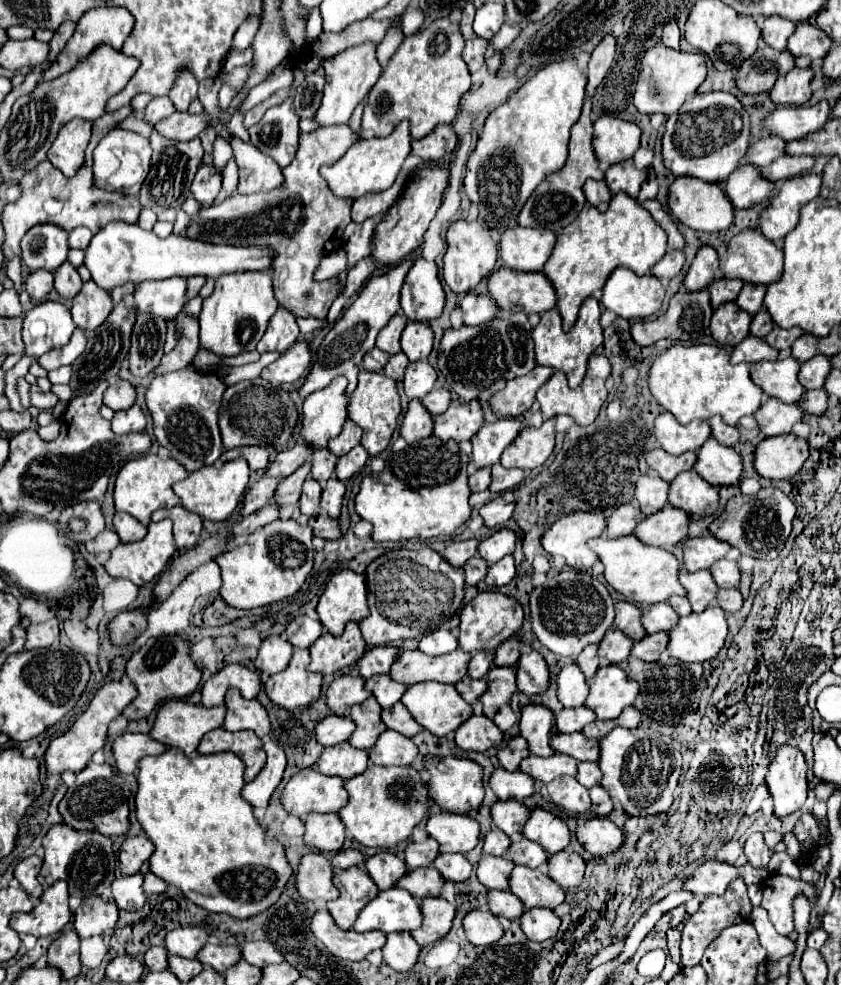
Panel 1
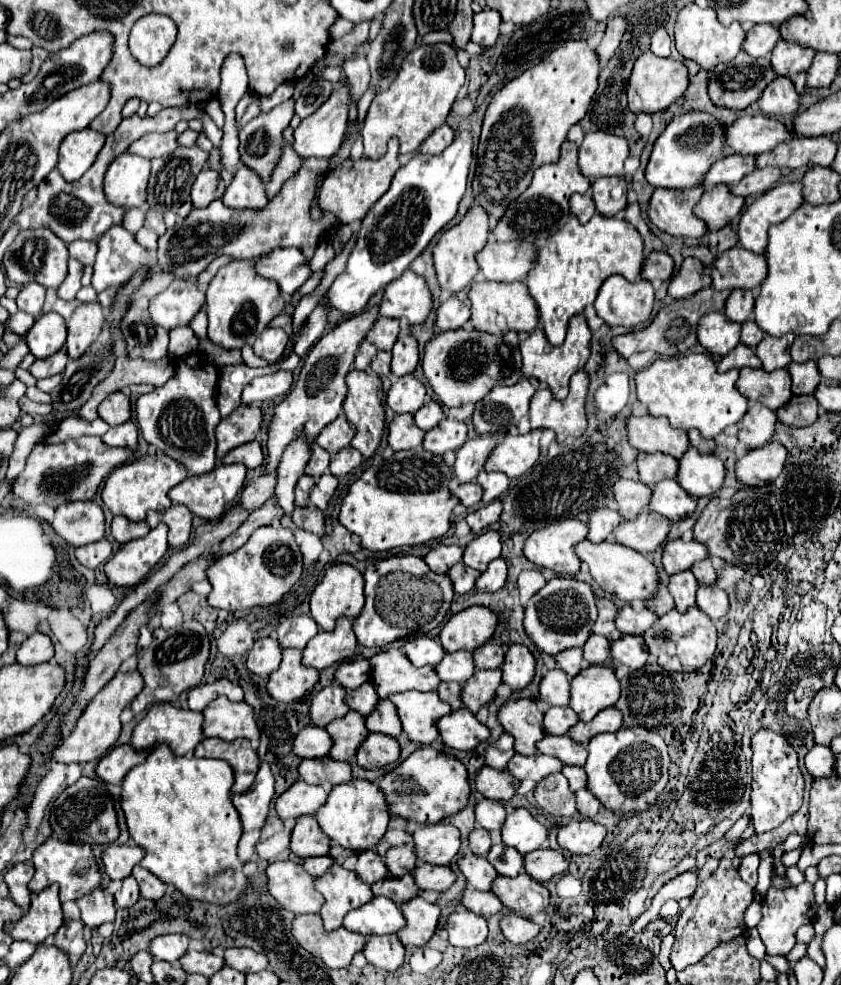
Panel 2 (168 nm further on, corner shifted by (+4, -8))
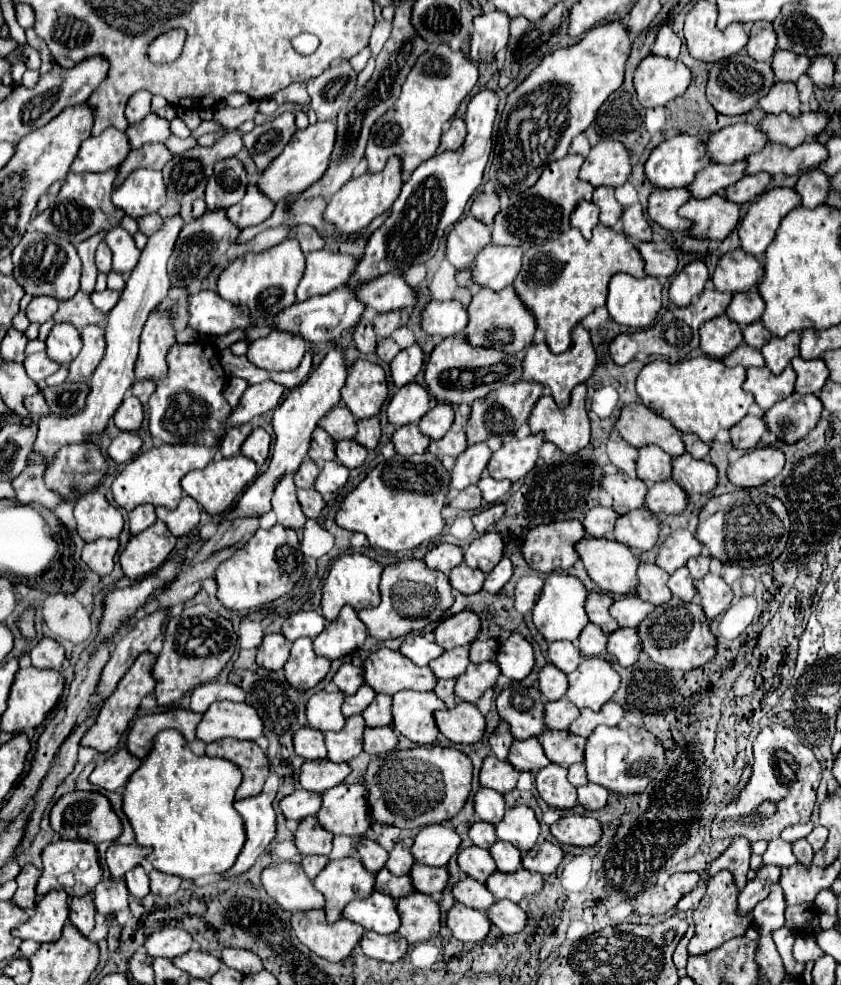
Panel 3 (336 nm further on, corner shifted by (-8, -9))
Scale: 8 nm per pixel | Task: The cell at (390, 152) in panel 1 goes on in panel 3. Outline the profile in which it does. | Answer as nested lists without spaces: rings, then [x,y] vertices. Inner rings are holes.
[[[390,157],[384,171],[380,173],[364,173],[362,177],[354,177],[336,193],[336,197],[330,199],[326,211],[324,211],[324,221],[332,223],[336,227],[336,233],[340,237],[356,237],[362,229],[366,229],[374,217],[382,215],[392,207],[392,203],[398,199],[400,189],[402,189],[402,165],[400,157]]]

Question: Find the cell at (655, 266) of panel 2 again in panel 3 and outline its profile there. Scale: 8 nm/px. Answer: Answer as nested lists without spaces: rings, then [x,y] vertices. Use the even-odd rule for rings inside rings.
[[[664,239],[638,243],[636,249],[640,251],[642,259],[646,261],[646,273],[648,275],[668,279],[676,273],[676,267],[678,267],[676,253]]]

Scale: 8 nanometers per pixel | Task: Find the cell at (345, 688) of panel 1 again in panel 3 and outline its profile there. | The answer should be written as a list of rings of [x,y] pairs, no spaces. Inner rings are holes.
[[[318,691],[306,703],[306,719],[308,727],[318,731],[340,731],[346,723],[340,707],[344,701],[344,693],[340,691]]]

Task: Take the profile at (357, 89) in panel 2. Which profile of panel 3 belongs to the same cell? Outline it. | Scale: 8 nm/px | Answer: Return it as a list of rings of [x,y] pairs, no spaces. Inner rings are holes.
[[[380,19],[376,21],[374,29],[372,29],[372,37],[370,37],[370,47],[372,47],[372,55],[376,57],[384,45],[384,41],[390,37],[390,21]]]

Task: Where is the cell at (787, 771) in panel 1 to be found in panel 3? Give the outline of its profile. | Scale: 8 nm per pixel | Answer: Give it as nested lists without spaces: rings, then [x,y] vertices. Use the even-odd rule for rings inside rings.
[[[770,725],[764,727],[756,741],[754,741],[754,765],[752,765],[752,775],[750,781],[740,789],[738,799],[730,801],[730,805],[724,807],[724,811],[730,817],[746,815],[752,813],[754,807],[760,805],[764,799],[774,799],[778,803],[778,813],[772,819],[766,819],[760,827],[750,827],[750,825],[732,825],[732,837],[746,837],[750,843],[762,839],[762,841],[772,841],[778,839],[784,827],[808,821],[816,803],[816,789],[822,779],[822,765],[814,757],[814,753],[804,747],[796,735],[782,727],[782,725]],[[778,827],[778,829],[776,829]]]

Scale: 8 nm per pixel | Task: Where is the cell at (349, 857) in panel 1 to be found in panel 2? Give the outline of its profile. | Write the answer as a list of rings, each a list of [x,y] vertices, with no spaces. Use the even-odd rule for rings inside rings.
[[[318,856],[318,858],[308,858],[304,862],[304,870],[314,876],[314,878],[320,878],[332,864],[336,864],[336,860],[332,856]]]

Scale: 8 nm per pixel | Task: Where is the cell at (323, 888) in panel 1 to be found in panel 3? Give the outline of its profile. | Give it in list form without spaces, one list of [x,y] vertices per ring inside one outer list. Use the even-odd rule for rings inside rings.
[[[278,863],[262,871],[266,893],[286,911],[324,909],[324,897],[314,889],[300,863]]]

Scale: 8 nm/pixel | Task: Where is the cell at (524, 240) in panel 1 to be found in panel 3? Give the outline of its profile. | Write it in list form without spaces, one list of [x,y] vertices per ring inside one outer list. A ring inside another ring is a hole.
[[[486,245],[474,261],[472,281],[480,287],[500,291],[514,283],[522,267],[522,249],[520,247],[496,247]]]

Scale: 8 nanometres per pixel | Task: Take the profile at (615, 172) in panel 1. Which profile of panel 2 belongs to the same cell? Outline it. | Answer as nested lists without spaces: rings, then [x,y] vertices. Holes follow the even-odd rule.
[[[600,178],[592,184],[596,210],[604,216],[616,216],[626,208],[628,182],[624,178]]]

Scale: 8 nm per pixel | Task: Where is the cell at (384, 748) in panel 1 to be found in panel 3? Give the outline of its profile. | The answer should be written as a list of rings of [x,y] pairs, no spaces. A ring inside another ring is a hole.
[[[366,727],[364,729],[364,751],[366,753],[388,753],[396,747],[398,735],[392,727]]]

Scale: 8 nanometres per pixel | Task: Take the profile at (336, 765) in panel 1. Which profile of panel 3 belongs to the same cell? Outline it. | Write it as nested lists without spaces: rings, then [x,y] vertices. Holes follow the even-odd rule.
[[[314,759],[302,763],[300,773],[300,785],[306,791],[322,793],[324,789],[330,789],[338,783],[342,783],[350,775],[350,767],[346,763],[332,763],[328,759]]]

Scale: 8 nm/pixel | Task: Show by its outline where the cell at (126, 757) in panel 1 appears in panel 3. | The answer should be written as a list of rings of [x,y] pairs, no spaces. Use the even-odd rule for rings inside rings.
[[[126,749],[116,751],[112,757],[96,765],[96,769],[90,773],[88,781],[104,791],[120,791],[128,777],[140,767],[140,759],[132,757]]]

